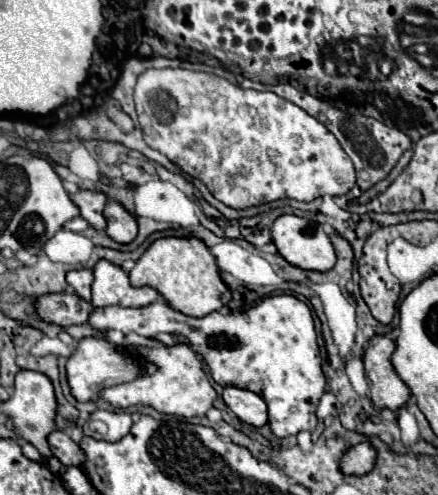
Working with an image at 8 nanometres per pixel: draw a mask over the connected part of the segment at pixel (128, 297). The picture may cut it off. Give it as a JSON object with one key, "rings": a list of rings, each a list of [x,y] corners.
{"rings":[[[99,260],[93,268],[93,298],[95,308],[105,308],[111,304],[141,308],[151,302],[157,302],[161,294],[149,286],[135,288],[129,284],[129,276],[121,266],[109,264],[109,260]]]}

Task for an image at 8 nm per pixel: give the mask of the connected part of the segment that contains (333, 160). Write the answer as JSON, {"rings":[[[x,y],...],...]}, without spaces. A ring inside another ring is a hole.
{"rings":[[[149,68],[145,70],[135,86],[135,106],[137,106],[137,116],[139,116],[139,124],[143,128],[143,138],[145,142],[153,148],[159,150],[161,154],[165,154],[173,164],[177,164],[181,170],[185,170],[189,176],[199,178],[209,190],[211,194],[221,200],[223,204],[243,210],[249,206],[257,206],[263,202],[273,202],[279,198],[293,198],[293,200],[313,200],[317,196],[339,196],[349,192],[355,186],[355,168],[353,162],[349,160],[349,156],[345,154],[345,150],[341,148],[341,144],[337,142],[337,138],[313,116],[309,116],[303,108],[295,106],[293,102],[277,96],[275,92],[259,92],[259,90],[247,90],[241,88],[237,84],[231,84],[229,80],[209,74],[209,72],[197,72],[197,70],[185,70],[185,68]]]}

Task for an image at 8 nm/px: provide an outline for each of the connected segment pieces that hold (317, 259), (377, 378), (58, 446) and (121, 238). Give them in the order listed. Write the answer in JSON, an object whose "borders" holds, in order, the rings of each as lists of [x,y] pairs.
{"borders":[[[[283,214],[273,222],[271,228],[271,236],[273,236],[273,244],[277,246],[277,252],[293,266],[299,266],[303,270],[319,270],[319,272],[327,272],[333,268],[333,264],[337,262],[333,244],[329,240],[329,236],[325,234],[323,226],[319,224],[319,232],[317,224],[313,220],[295,216],[295,214]]],[[[373,336],[373,340],[369,340],[365,348],[363,364],[373,404],[377,408],[399,410],[409,400],[411,392],[391,366],[393,350],[395,350],[393,340],[389,340],[387,336]]],[[[55,430],[49,436],[49,446],[53,454],[65,464],[65,466],[81,466],[85,464],[85,452],[81,452],[81,446],[69,438],[67,432]]],[[[111,200],[105,206],[103,216],[107,220],[107,234],[113,240],[127,244],[137,236],[137,216],[133,216],[123,204]]]]}

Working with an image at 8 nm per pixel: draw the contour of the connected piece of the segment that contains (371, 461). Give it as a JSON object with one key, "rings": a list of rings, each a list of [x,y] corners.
{"rings":[[[359,442],[349,446],[341,456],[341,472],[347,476],[365,476],[375,468],[377,450],[371,442]]]}

